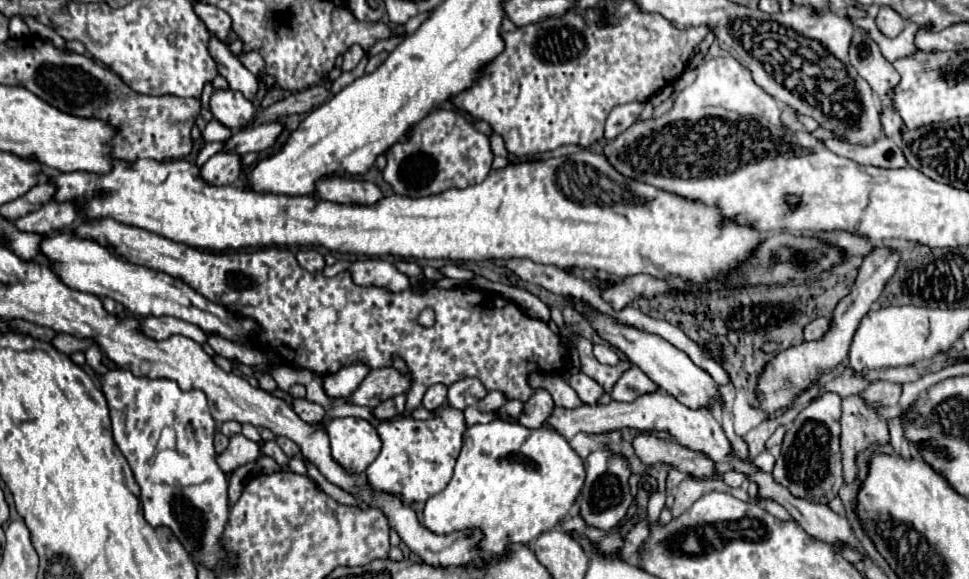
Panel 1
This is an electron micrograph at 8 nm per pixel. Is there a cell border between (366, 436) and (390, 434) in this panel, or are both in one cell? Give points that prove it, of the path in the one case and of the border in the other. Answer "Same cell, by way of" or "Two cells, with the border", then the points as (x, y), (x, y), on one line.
Two cells, with the border (364, 476), (366, 469), (375, 461), (382, 448), (382, 440), (377, 432), (377, 427)

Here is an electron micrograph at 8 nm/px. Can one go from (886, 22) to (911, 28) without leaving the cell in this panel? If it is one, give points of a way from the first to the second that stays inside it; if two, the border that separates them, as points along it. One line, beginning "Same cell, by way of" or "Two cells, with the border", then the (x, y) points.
Two cells, with the border (874, 19), (877, 28), (887, 38), (896, 38), (901, 34), (905, 29), (906, 21)

